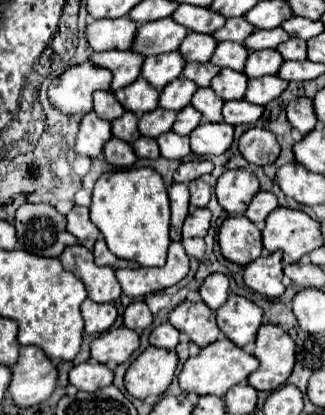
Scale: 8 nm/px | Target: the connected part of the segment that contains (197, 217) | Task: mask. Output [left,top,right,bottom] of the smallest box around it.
[182,208,210,238]

